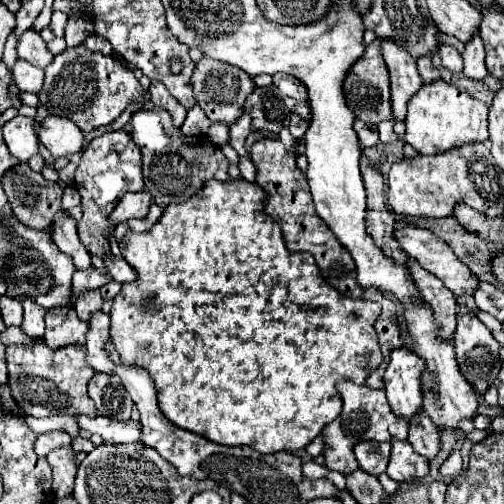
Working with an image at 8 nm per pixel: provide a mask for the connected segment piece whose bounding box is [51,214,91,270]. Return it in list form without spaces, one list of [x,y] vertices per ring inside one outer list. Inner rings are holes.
[[[59,214],[53,222],[51,238],[55,240],[55,244],[59,246],[61,252],[67,252],[73,258],[73,264],[75,264],[77,270],[87,270],[87,268],[91,268],[91,254],[81,244],[75,224],[77,222],[73,218]]]

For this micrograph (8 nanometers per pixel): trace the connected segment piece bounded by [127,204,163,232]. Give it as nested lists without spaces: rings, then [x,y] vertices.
[[[151,204],[149,216],[145,216],[145,218],[141,218],[141,220],[127,220],[127,226],[129,226],[129,230],[133,230],[133,232],[145,232],[145,230],[149,230],[149,228],[159,220],[161,214],[163,214],[163,208],[159,208],[157,204]]]

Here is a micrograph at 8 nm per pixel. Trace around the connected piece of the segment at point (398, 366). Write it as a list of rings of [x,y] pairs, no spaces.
[[[393,348],[385,370],[385,394],[397,416],[411,418],[421,406],[423,358],[407,348]]]

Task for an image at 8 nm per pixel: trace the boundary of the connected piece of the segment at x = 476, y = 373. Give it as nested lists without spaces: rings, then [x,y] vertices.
[[[459,304],[457,330],[453,334],[453,346],[455,346],[457,362],[459,362],[463,376],[475,386],[475,390],[479,394],[485,394],[485,390],[497,380],[497,374],[499,374],[499,368],[501,368],[499,342],[493,338],[491,330],[473,312],[469,312],[469,308],[465,304]]]

